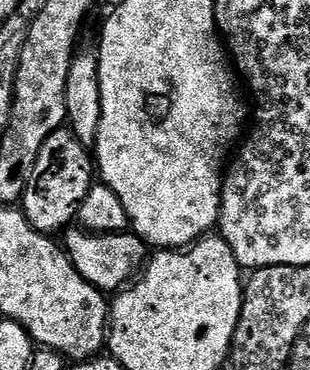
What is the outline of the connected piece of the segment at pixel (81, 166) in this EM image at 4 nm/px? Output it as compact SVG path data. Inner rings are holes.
M60 127L54 134L42 142L42 150L34 162L34 170L28 179L28 185L24 187L24 198L22 201L22 211L24 217L34 226L34 230L45 234L63 233L69 227L71 220L75 221L80 214L80 207L86 198L86 194L94 183L94 160L89 149L79 140L75 132L67 127Z

